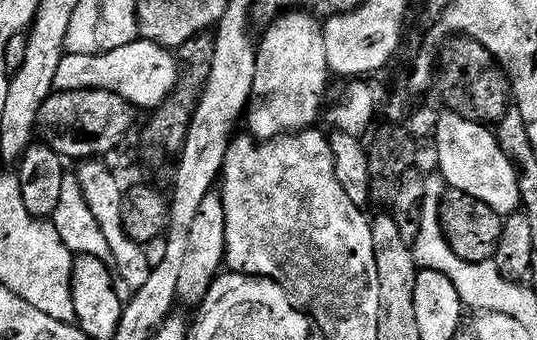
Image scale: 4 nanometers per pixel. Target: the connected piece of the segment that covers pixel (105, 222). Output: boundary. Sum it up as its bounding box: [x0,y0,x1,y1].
[75,158,153,290]

